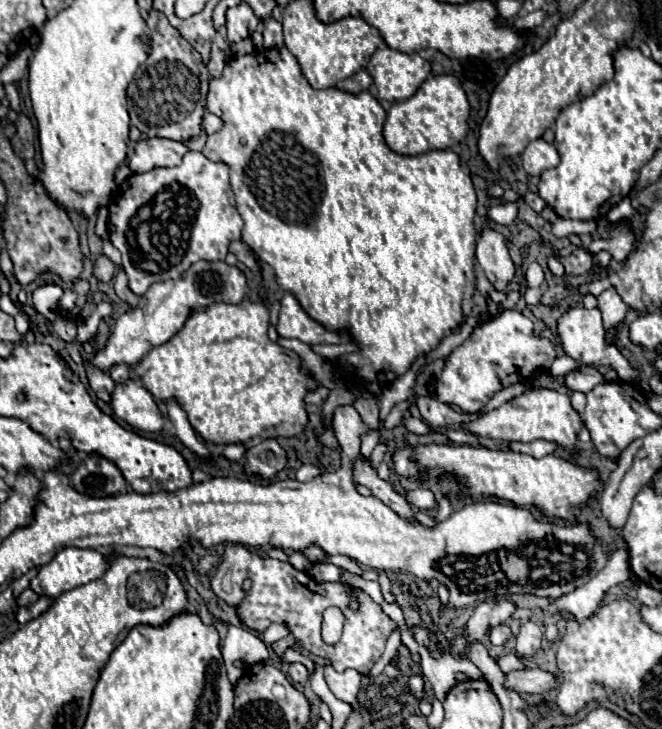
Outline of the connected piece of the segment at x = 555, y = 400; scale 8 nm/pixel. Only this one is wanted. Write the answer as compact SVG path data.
M532 387L526 389L520 397L510 399L508 403L500 405L494 411L488 411L486 415L478 417L476 421L462 423L462 429L476 435L476 437L488 437L494 441L536 441L546 439L554 441L566 449L574 449L576 445L576 433L580 431L582 421L578 413L570 405L570 397L562 395L558 391L546 389L546 387Z

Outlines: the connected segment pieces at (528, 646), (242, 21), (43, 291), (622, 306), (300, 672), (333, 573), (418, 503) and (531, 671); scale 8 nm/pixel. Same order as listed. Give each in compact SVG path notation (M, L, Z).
M528 621L520 627L518 633L518 643L516 643L516 651L520 657L528 657L534 655L540 649L542 643L542 627L534 621Z
M248 3L230 7L226 11L226 29L228 29L226 39L230 43L238 43L238 41L250 37L250 33L256 29L256 23L258 23L258 19Z
M42 285L34 291L32 295L32 301L34 301L34 307L40 315L44 315L48 321L54 321L58 317L58 299L62 295L62 287L58 285Z
M608 287L604 293L598 295L598 309L602 313L604 329L606 329L606 343L616 343L616 327L624 321L628 313L628 305L620 299L618 291L614 287Z
M292 663L290 669L288 669L290 679L296 681L296 683L302 683L302 685L306 685L308 679L310 679L310 677L306 677L306 673L308 673L308 671L306 671L306 667L304 667L302 663Z
M314 565L310 569L310 576L316 581L340 581L340 567L338 565Z
M394 487L394 489L396 489L400 495L404 495L410 505L414 505L414 507L418 507L418 509L430 511L430 509L434 509L434 507L438 505L436 499L434 499L434 493L428 491L428 489L414 489L414 491L404 491L402 487Z
M540 667L510 671L504 675L504 687L516 693L546 693L554 687L556 679Z

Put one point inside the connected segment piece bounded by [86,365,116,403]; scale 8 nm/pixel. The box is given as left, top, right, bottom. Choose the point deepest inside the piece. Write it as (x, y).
(102, 385)

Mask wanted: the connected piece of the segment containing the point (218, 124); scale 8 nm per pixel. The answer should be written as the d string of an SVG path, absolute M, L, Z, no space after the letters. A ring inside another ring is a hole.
M206 113L206 115L204 115L204 123L202 123L202 127L204 127L204 131L206 131L208 135L212 135L212 133L216 133L216 131L220 131L220 129L224 127L224 121L222 121L218 115Z

